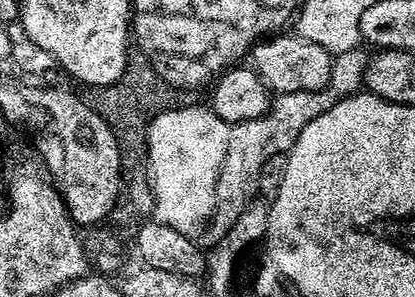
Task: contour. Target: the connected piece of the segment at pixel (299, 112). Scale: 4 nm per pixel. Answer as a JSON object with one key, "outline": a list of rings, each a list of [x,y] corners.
{"outline":[[[359,47],[337,54],[334,57],[330,81],[324,88],[277,94],[271,100],[270,109],[264,116],[235,122],[231,126],[224,163],[218,173],[214,192],[214,213],[196,239],[204,251],[208,251],[224,239],[236,220],[240,219],[240,215],[257,196],[260,167],[264,165],[264,161],[278,153],[287,154],[308,123],[344,98],[353,96],[361,88],[370,58],[365,51],[367,52],[365,48]]]}

